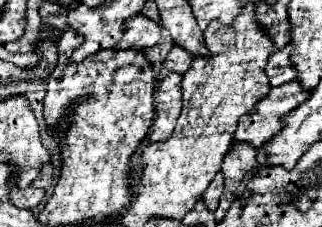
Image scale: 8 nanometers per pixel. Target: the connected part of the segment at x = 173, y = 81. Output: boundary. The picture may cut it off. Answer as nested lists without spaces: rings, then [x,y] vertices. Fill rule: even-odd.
[[[171,72],[163,82],[159,82],[155,118],[149,128],[149,142],[163,142],[173,134],[181,108],[183,108],[181,74]]]

